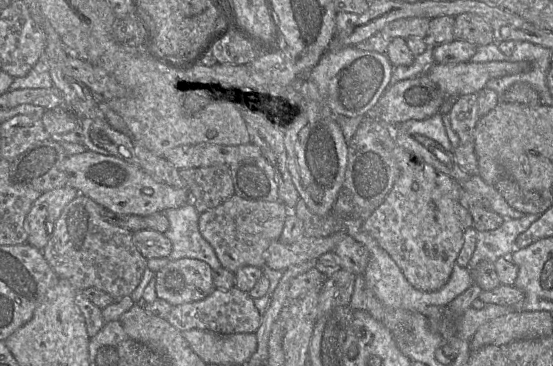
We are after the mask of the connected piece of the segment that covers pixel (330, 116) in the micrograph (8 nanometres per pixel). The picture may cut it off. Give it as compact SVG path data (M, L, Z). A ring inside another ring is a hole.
M304 77L297 82L304 108L283 122L287 168L292 182L306 206L314 214L325 217L332 211L342 187L347 168L348 145L337 118L320 96L316 85Z

